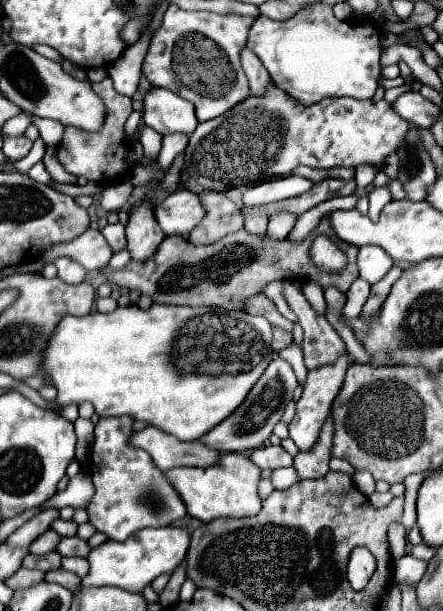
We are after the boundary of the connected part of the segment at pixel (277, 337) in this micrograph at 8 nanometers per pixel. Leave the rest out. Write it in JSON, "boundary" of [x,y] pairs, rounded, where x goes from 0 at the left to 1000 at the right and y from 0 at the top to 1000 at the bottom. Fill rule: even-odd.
{"boundary":[[[619,538],[619,558],[614,558],[614,565],[619,565],[623,574],[650,568],[655,561],[659,561],[659,545],[637,545],[632,538]]]}

